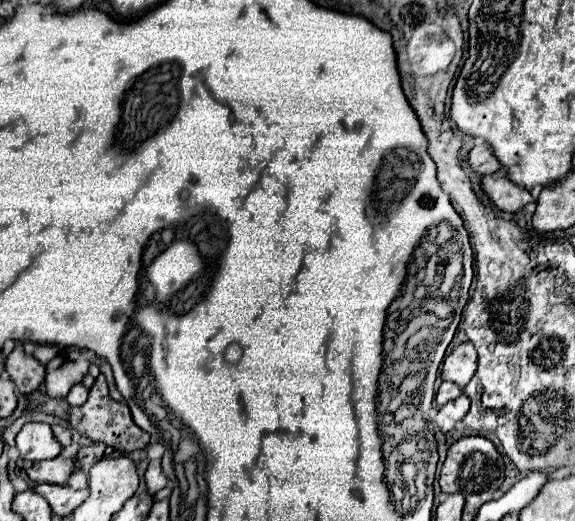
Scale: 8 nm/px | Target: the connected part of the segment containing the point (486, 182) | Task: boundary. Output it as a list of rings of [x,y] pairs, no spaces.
[[[500,168],[498,172],[484,176],[482,190],[490,196],[490,200],[496,204],[496,208],[502,212],[518,212],[522,206],[532,202],[530,190],[514,184],[508,178],[506,168]]]

